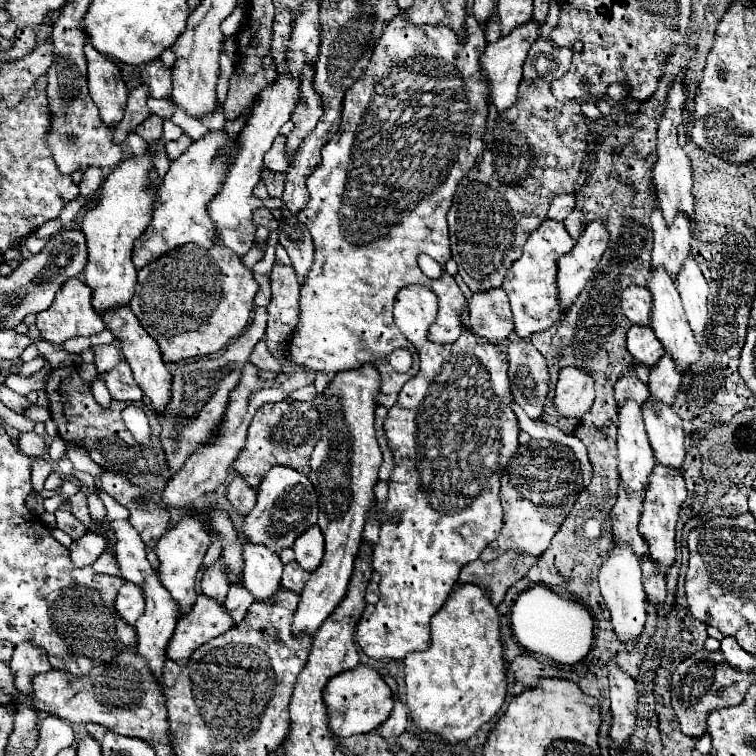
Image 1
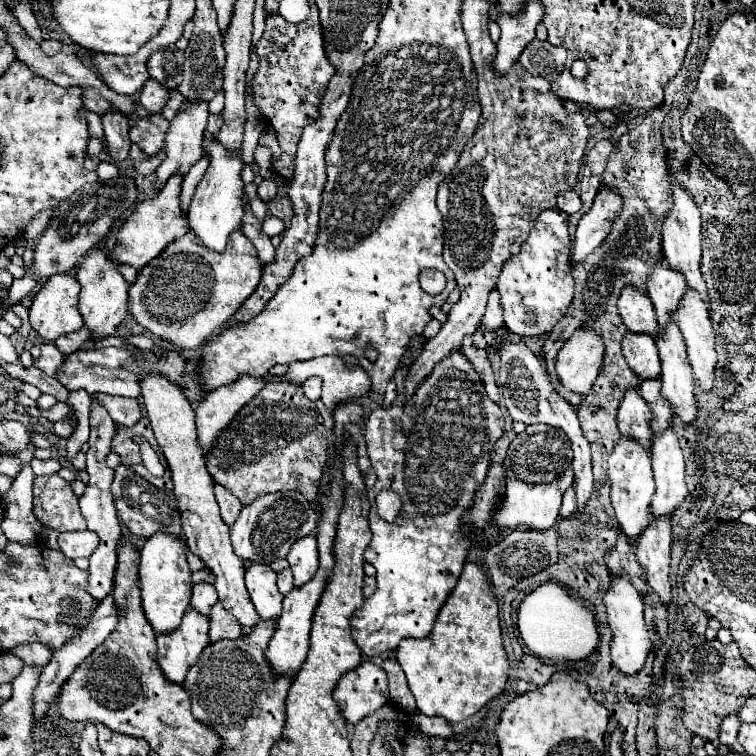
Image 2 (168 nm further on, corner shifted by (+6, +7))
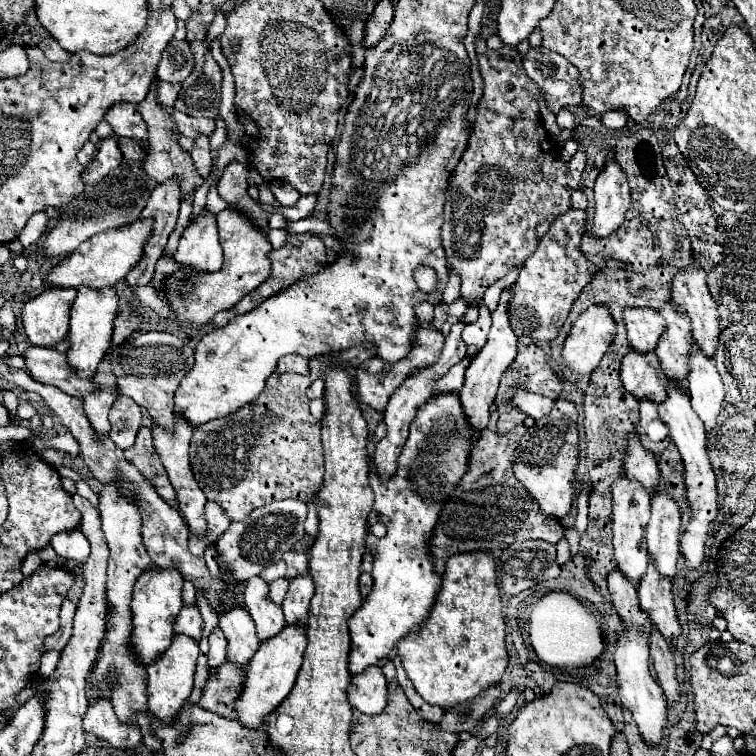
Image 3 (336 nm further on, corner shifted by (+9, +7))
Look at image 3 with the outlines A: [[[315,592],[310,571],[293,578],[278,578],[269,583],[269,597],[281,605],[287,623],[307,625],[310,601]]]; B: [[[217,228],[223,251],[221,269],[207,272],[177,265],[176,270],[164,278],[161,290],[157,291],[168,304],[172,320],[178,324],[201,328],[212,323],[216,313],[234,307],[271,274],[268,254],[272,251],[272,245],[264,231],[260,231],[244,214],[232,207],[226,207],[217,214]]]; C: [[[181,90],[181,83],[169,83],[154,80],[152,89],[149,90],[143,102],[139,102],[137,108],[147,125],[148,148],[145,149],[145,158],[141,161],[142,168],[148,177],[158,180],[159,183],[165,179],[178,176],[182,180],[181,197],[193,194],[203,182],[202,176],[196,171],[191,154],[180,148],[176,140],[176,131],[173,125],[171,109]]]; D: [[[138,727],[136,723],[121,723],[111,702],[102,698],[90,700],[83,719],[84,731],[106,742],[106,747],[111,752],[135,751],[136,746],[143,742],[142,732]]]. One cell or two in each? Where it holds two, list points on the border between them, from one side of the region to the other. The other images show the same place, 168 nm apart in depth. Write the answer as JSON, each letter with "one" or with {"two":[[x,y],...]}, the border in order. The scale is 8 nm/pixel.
{"A":{"two":[[289,579],[285,592],[281,605]]},"B":"one","C":{"two":[[157,81],[153,88],[153,94],[156,97],[156,101],[169,110]]},"D":"one"}

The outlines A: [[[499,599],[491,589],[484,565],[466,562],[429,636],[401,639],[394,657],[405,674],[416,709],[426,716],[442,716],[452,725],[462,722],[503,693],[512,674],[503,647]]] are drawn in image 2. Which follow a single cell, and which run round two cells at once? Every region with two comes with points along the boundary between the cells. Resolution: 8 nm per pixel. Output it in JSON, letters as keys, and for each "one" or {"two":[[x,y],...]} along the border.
{"A":"one"}

